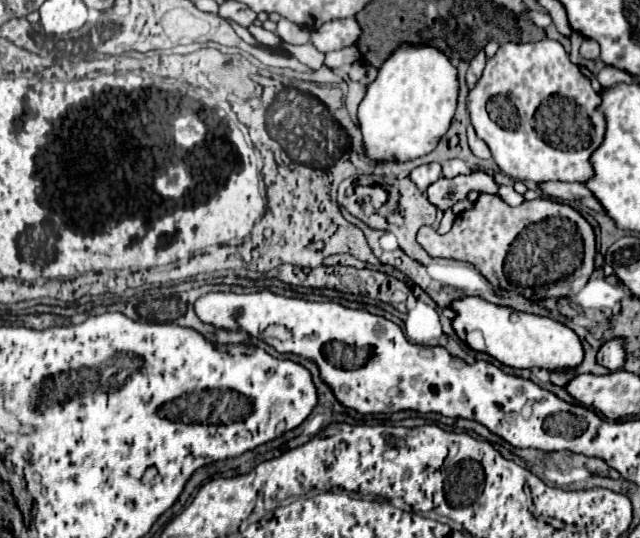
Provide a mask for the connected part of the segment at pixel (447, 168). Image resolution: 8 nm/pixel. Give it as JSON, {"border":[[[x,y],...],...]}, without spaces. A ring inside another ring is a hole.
{"border":[[[448,159],[446,163],[442,163],[442,175],[444,177],[456,177],[460,173],[468,173],[468,167],[462,159]]]}

